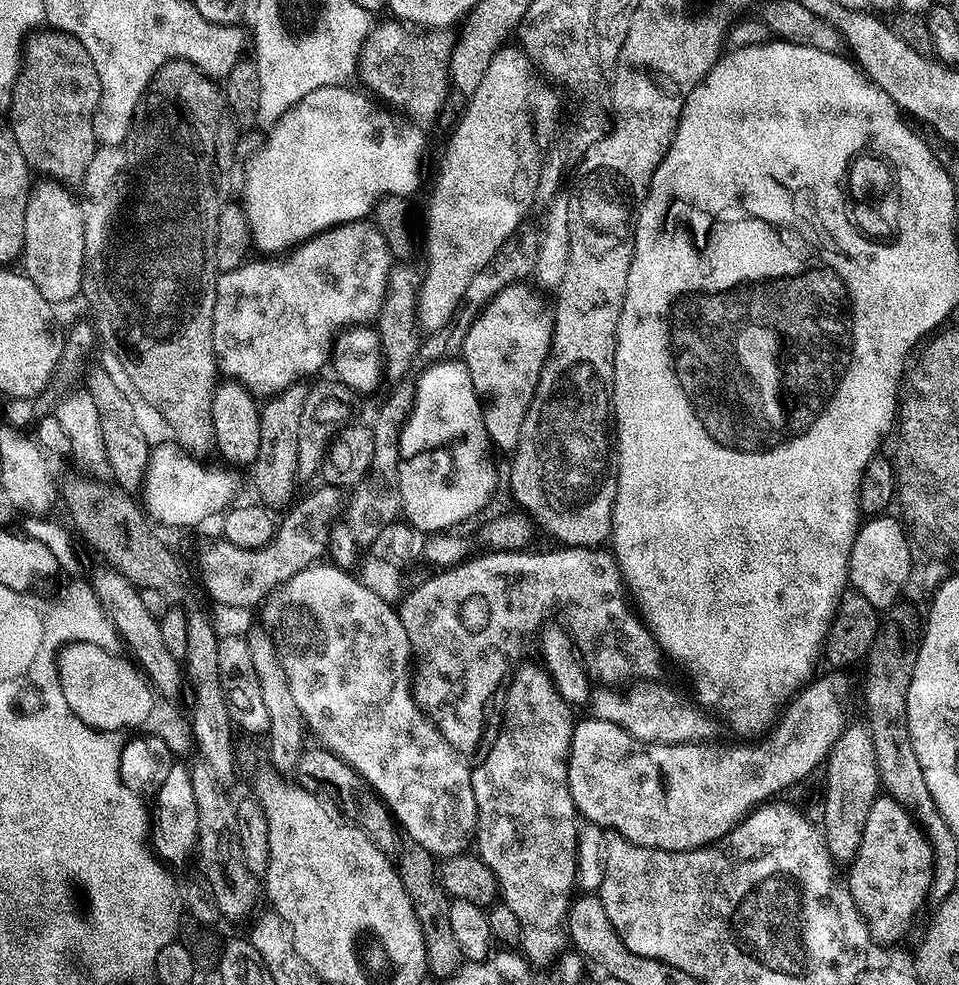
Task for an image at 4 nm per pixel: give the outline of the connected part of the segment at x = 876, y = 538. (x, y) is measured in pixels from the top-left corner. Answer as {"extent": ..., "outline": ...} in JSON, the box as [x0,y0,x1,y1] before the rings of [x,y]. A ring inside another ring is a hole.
{"extent":[848,514,912,610],"outline":[[[881,514],[865,519],[856,529],[854,546],[848,559],[848,582],[851,591],[862,594],[870,606],[887,610],[901,599],[912,569],[908,534],[895,515]]]}

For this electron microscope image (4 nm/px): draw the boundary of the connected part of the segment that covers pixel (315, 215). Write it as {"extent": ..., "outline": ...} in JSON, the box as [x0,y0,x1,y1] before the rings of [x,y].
{"extent":[242,84,425,253],"outline":[[[339,84],[310,90],[302,102],[286,110],[286,114],[267,129],[264,145],[249,158],[244,172],[242,209],[248,220],[251,243],[255,251],[256,248],[260,251],[257,253],[287,253],[328,228],[363,221],[367,217],[364,215],[367,212],[369,215],[387,196],[411,197],[411,192],[419,186],[425,129],[360,92]]]}

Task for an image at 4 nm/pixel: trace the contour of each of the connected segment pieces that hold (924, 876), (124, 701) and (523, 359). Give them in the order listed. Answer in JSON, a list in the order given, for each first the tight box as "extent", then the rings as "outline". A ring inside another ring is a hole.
[{"extent":[846,794,932,945],"outline":[[[887,794],[877,795],[858,854],[850,862],[846,887],[868,928],[873,945],[896,944],[908,932],[916,911],[927,901],[932,886],[932,848],[912,815]]]},{"extent":[56,641,157,732],"outline":[[[72,641],[58,650],[56,668],[59,670],[62,692],[71,712],[84,725],[102,732],[115,732],[118,726],[124,730],[138,730],[144,720],[152,720],[152,711],[157,702],[155,691],[136,664],[128,668],[131,659],[120,664],[123,657],[92,641]]]},{"extent":[462,282,552,449],"outline":[[[513,282],[496,295],[496,297],[480,311],[480,317],[470,326],[470,334],[466,334],[462,363],[470,374],[470,382],[474,386],[480,407],[484,409],[484,425],[489,440],[497,449],[515,449],[518,434],[522,434],[522,422],[526,410],[532,401],[534,390],[538,386],[538,378],[542,374],[542,366],[548,357],[552,345],[552,318],[536,309],[537,293],[524,282]]]}]

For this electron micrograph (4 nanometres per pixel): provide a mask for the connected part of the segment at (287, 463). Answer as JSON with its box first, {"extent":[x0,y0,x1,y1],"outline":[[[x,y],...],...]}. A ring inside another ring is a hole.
{"extent":[251,382,308,509],"outline":[[[297,382],[278,395],[265,399],[260,411],[261,441],[258,456],[251,464],[252,484],[256,487],[259,503],[269,509],[283,509],[293,503],[298,484],[298,425],[308,388]]]}

